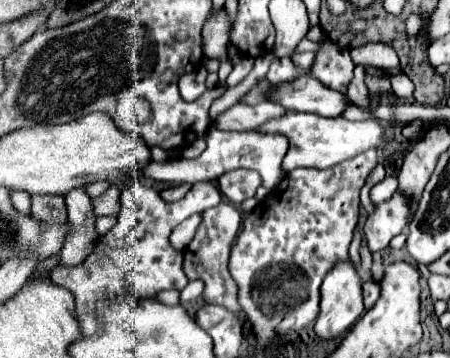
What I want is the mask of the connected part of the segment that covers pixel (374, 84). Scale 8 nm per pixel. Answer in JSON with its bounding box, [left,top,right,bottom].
[365,70,391,94]

